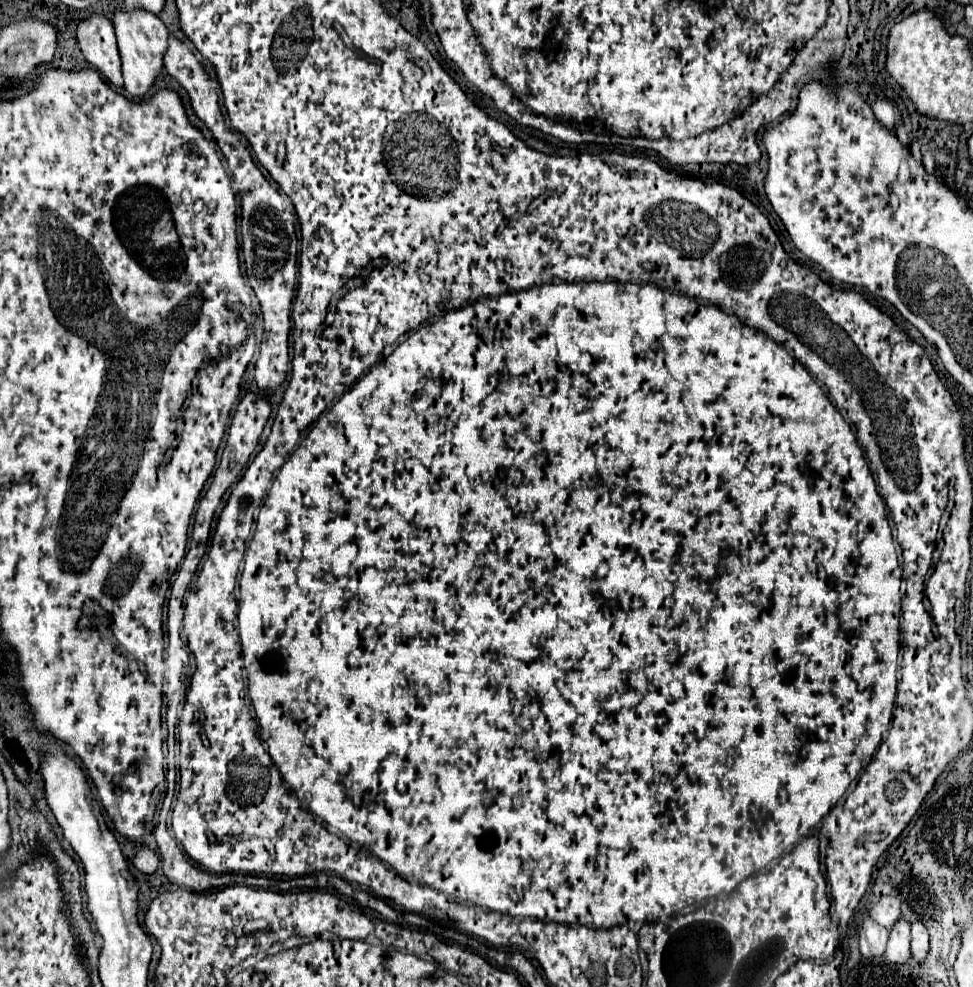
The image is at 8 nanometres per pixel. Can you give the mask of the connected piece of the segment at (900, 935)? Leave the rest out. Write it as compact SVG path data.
M900 918L900 922L896 922L890 930L886 958L896 964L910 960L910 924L904 918Z

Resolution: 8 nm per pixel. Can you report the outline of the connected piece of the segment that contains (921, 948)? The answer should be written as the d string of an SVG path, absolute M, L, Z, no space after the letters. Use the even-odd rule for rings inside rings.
M918 920L912 924L912 958L920 962L926 958L926 954L928 954L928 930Z

